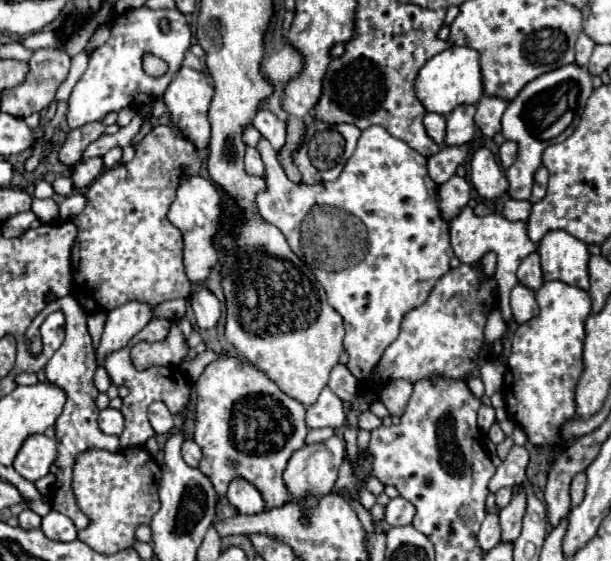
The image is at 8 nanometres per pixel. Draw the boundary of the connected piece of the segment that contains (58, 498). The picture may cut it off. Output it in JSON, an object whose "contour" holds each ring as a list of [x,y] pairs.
{"contour":[[[64,296],[60,300],[54,300],[52,304],[48,304],[34,318],[32,324],[42,324],[44,318],[48,314],[56,312],[56,310],[62,312],[64,318],[66,318],[66,338],[64,338],[64,344],[56,350],[56,354],[48,360],[44,372],[48,376],[48,382],[52,382],[52,384],[56,384],[64,390],[66,404],[64,404],[62,414],[56,420],[56,444],[58,444],[56,466],[60,468],[60,472],[56,474],[56,482],[52,486],[52,508],[66,514],[76,524],[76,528],[86,528],[90,524],[90,520],[86,518],[86,514],[76,504],[76,496],[72,492],[72,468],[74,468],[76,456],[80,456],[82,452],[86,452],[90,448],[118,452],[120,442],[118,442],[116,436],[106,436],[98,428],[98,412],[100,412],[96,408],[98,390],[92,382],[94,372],[96,372],[96,356],[94,356],[94,348],[92,348],[92,338],[90,338],[88,328],[86,328],[86,312],[82,310],[82,306],[76,302],[74,296]]]}

